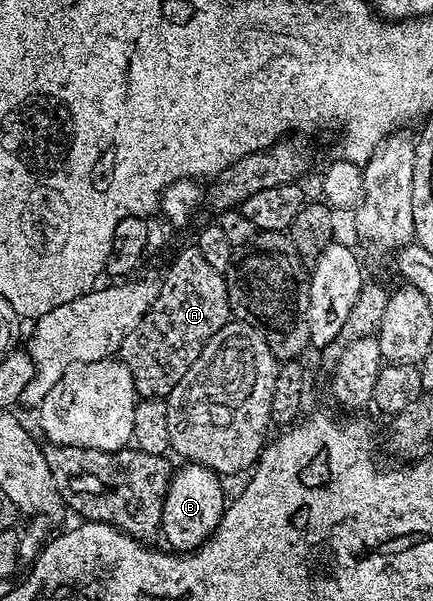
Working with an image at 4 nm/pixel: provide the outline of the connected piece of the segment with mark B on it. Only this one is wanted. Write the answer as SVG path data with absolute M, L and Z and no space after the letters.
M185 462L184 468L173 474L168 492L162 505L162 521L160 535L169 543L167 546L176 553L191 553L197 551L208 538L218 529L224 516L226 498L221 476L208 467L197 463Z

